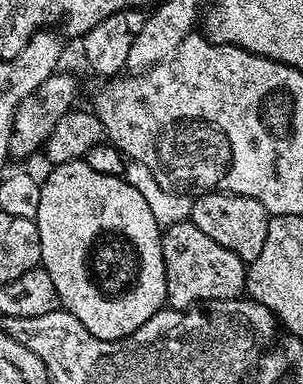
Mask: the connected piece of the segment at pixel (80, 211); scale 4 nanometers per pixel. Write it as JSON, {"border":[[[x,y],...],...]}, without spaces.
{"border":[[[84,160],[59,164],[50,169],[50,174],[43,178],[41,182],[41,195],[39,196],[39,212],[35,219],[39,228],[39,240],[41,241],[41,266],[45,268],[51,276],[51,281],[55,286],[55,292],[58,293],[58,300],[64,309],[69,311],[87,332],[99,336],[103,340],[115,340],[116,338],[125,338],[135,328],[139,328],[151,316],[155,316],[157,311],[166,305],[165,296],[165,265],[163,264],[163,254],[161,252],[162,227],[157,225],[155,217],[147,206],[143,195],[137,192],[124,177],[115,175],[103,175],[101,172],[95,172],[94,168],[89,167]]]}

